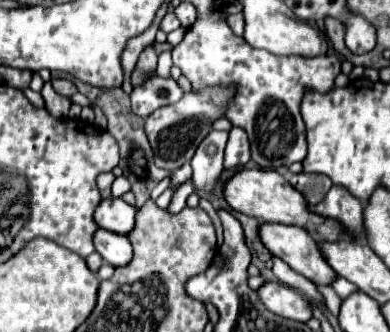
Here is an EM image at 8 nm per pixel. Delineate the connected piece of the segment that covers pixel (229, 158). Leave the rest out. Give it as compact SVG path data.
M231 128L229 142L225 148L225 168L241 168L249 162L249 142L241 128Z

